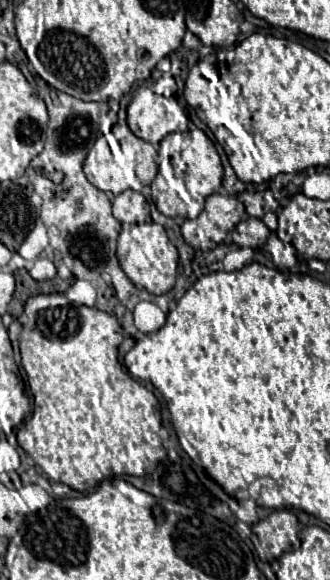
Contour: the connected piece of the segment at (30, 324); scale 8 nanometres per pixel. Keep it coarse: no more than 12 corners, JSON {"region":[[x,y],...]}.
{"region":[[26,300],[18,444],[78,492],[166,458],[114,314]]}

